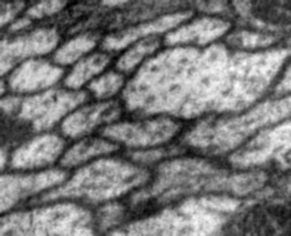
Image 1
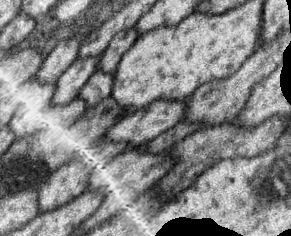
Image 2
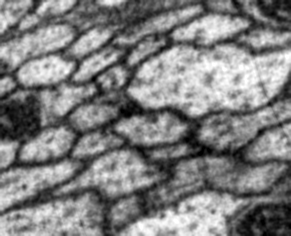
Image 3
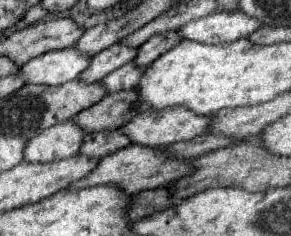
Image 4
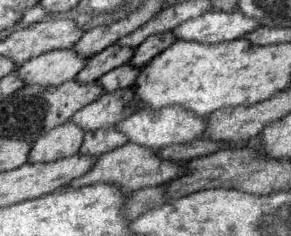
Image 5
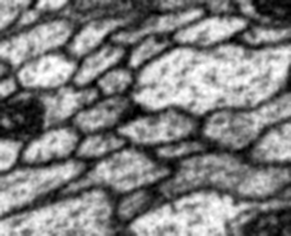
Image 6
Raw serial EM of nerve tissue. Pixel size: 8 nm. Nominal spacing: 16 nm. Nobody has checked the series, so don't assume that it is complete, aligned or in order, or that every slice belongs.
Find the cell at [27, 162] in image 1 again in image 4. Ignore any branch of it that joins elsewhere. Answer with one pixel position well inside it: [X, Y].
[65, 141]

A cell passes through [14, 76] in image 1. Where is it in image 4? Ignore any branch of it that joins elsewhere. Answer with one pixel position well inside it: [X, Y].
[58, 67]

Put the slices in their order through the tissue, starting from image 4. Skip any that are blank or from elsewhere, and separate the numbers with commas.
4, 5, 6, 3, 2, 1

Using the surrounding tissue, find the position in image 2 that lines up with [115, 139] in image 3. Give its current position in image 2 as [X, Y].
[116, 145]

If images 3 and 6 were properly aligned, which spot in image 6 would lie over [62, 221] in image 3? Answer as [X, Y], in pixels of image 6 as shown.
[64, 223]

